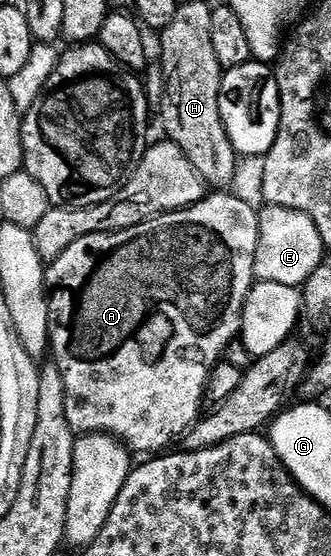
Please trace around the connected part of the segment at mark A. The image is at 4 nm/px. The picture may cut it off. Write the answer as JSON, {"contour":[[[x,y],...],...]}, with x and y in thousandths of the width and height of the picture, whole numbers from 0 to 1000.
{"contour":[[[637,345],[610,363],[589,363],[553,378],[529,378],[520,385],[489,385],[438,403],[414,403],[387,414],[356,414],[360,428],[335,428],[335,435],[372,435],[323,471],[311,471],[311,486],[287,493],[287,507],[251,511],[254,532],[248,552],[236,561],[236,592],[227,594],[227,615],[178,615],[178,644],[163,651],[172,671],[190,682],[196,712],[196,748],[208,755],[230,782],[326,781],[356,790],[411,818],[456,820],[471,813],[508,808],[517,793],[550,790],[607,752],[601,728],[616,728],[625,678],[637,673],[653,651],[677,642],[686,621],[719,610],[728,601],[728,563],[734,541],[746,536],[773,505],[770,455],[782,430],[782,387],[776,378],[752,372],[701,345]]]}

